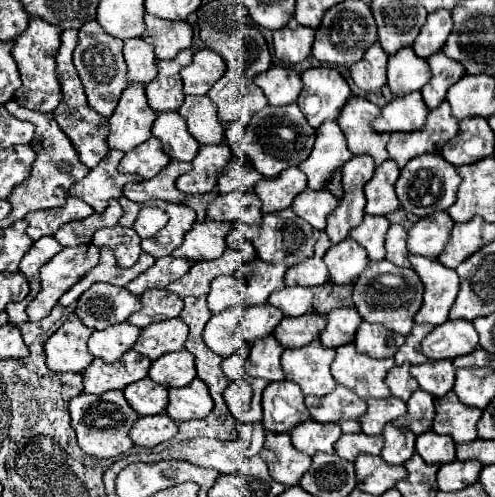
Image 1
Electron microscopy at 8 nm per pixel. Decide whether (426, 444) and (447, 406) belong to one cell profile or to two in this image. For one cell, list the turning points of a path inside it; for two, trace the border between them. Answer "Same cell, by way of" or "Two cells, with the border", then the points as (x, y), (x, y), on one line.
Two cells, with the border (432, 429), (437, 434), (451, 436), (451, 438), (453, 438), (453, 440), (456, 442), (456, 444)

